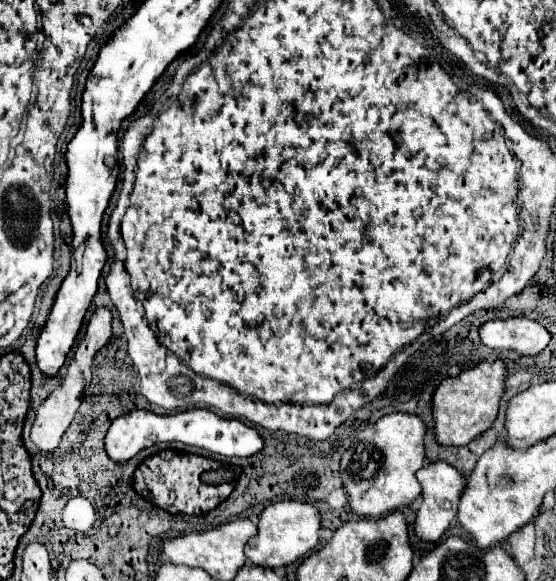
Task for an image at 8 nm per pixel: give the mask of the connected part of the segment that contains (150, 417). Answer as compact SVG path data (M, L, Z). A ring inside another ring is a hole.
M135 409L127 415L117 417L111 423L105 437L105 449L113 461L123 463L135 457L141 449L149 447L149 441L153 443L181 441L185 445L195 445L195 447L201 447L201 449L207 449L211 453L219 453L225 457L251 457L257 451L261 451L265 445L261 435L255 429L247 427L245 423L237 419L219 417L209 409L189 409L175 415L155 415L145 409Z

